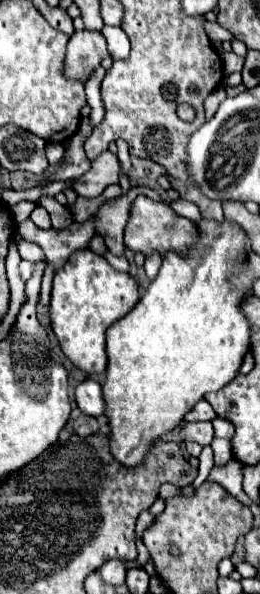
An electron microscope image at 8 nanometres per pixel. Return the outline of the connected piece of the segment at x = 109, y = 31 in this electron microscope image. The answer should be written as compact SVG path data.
M104 25L102 27L102 35L108 41L108 53L110 53L110 57L114 61L128 57L130 41L128 41L128 35L122 31L122 27L108 27L108 25Z

